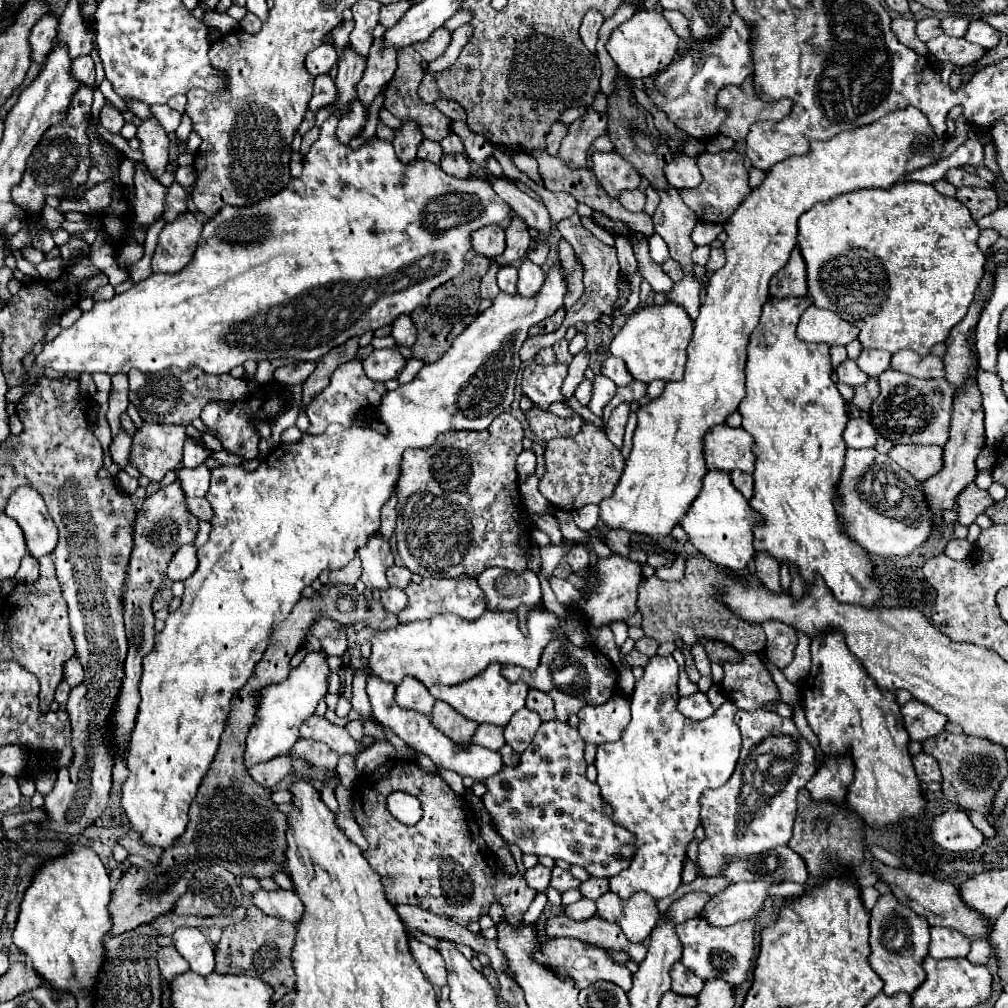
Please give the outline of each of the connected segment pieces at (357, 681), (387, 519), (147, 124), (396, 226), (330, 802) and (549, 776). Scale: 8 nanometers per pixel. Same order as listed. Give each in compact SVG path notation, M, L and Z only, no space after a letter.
M364 668L362 672L358 672L354 676L354 682L352 682L352 708L362 712L362 714L370 714L370 700L366 696L366 674L368 674L368 668Z
M392 490L392 496L382 506L382 526L380 526L380 532L386 534L386 538L390 538L394 528L396 528L396 504L398 504L398 498L396 498L396 492Z
M156 118L152 120L144 120L138 126L138 140L140 140L140 150L144 154L144 164L150 170L152 176L158 176L162 172L166 172L168 166L168 148L170 148L170 140L168 134L164 132L164 128L158 124Z
M330 116L322 124L322 134L318 142L304 158L304 172L302 172L304 180L292 178L280 194L268 200L268 206L260 206L260 204L248 206L248 208L224 206L224 210L220 210L216 218L210 218L204 224L194 256L184 270L180 270L178 274L150 274L144 282L132 286L124 294L118 294L106 302L96 302L94 308L90 312L84 312L74 326L62 330L52 342L44 344L44 350L36 356L36 366L38 368L48 366L56 372L88 372L88 374L106 372L110 376L116 372L126 374L130 368L138 368L140 372L160 372L170 366L178 366L182 370L198 366L202 372L218 376L244 364L244 360L276 360L276 358L292 356L296 360L316 362L332 348L344 344L348 338L362 336L368 330L376 330L386 324L392 324L396 316L410 314L414 308L424 306L424 302L428 302L430 290L448 282L464 268L464 254L470 250L470 232L486 224L498 224L506 220L510 216L510 210L508 206L504 206L504 202L500 202L492 186L488 186L488 180L474 178L474 176L466 180L452 178L444 174L440 166L432 166L432 162L416 160L412 166L404 166L396 158L392 144L386 140L380 140L378 136L370 138L358 150L352 150L350 146L344 146L336 140L334 136L336 124L338 124L336 116Z
M336 778L336 780L334 780L330 786L324 786L324 788L322 788L322 792L320 792L320 794L322 794L324 804L326 804L326 806L328 806L332 812L338 812L338 802L336 802L336 798L334 798L334 790L332 790L336 782L338 782L338 778Z
M542 722L528 750L520 756L518 766L504 766L500 774L484 780L488 792L482 796L484 806L490 810L492 824L496 832L510 844L516 844L524 854L550 856L566 860L568 864L578 864L586 868L592 876L612 878L620 870L626 870L630 858L636 850L632 834L622 826L608 822L604 818L604 804L600 802L600 792L596 784L586 780L586 760L584 760L584 740L578 730L566 722Z

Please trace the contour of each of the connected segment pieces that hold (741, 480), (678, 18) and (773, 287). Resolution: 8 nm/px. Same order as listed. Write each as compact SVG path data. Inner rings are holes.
M736 470L736 472L730 472L730 476L732 476L732 484L742 492L742 496L744 496L746 500L750 500L750 498L752 498L752 490L754 490L752 474L744 474L744 472Z
M664 10L662 16L668 20L668 24L672 26L672 30L674 30L676 34L680 34L680 38L686 38L686 36L688 36L688 20L686 20L682 14Z
M798 248L792 250L790 262L770 280L770 296L806 296L806 264Z

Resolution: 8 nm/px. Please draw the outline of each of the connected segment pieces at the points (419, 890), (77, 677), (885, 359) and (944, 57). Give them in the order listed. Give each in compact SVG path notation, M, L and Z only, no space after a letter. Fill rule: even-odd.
M394 758L392 762L386 762L372 772L362 772L352 790L352 812L370 844L364 856L368 864L382 876L382 886L390 904L416 904L422 910L446 916L460 926L468 926L470 922L480 920L480 916L488 914L490 906L497 901L508 922L518 924L532 904L536 892L526 886L520 874L506 874L498 864L498 856L488 848L483 838L472 836L475 832L471 826L478 824L474 822L472 814L468 814L468 810L460 804L468 804L468 800L456 794L438 774L428 774L426 770L422 770L414 758ZM396 790L408 792L420 800L424 810L422 822L418 822L416 826L404 826L390 816L390 812L386 810L386 796Z
M70 658L70 660L64 664L64 680L66 680L70 686L82 684L82 680L84 680L84 670L82 670L82 664L78 662L78 658Z
M862 350L856 358L856 364L862 372L872 378L878 378L884 370L890 368L890 354L886 350Z
M940 34L932 42L928 42L926 46L936 60L950 62L954 66L964 66L968 62L980 60L986 54L986 50L982 46L970 44L964 38L948 38L946 34Z

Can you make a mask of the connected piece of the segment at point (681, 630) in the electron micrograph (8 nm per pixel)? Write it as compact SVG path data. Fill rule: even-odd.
M688 556L686 560L686 574L678 582L664 582L658 580L656 576L646 578L638 586L638 610L642 612L642 630L646 636L656 638L658 642L674 642L674 636L680 636L684 640L682 654L686 656L686 674L690 682L698 682L700 674L694 666L690 646L698 642L698 638L712 638L712 640L722 640L736 648L738 652L762 652L766 648L766 634L760 624L748 624L742 622L742 618L736 618L730 610L726 610L714 596L712 590L716 582L722 582L722 578L732 576L740 578L738 574L730 570L722 570L716 564L708 562L702 556Z

